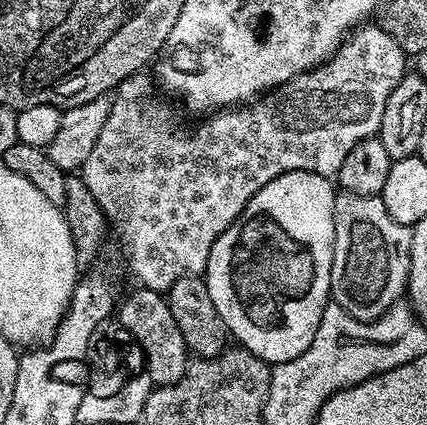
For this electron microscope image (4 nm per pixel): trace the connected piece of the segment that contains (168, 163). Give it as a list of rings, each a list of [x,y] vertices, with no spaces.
[[[376,23],[361,24],[351,30],[340,42],[336,54],[317,69],[298,75],[294,80],[273,89],[271,93],[257,96],[251,103],[245,103],[239,107],[229,107],[205,116],[201,120],[204,122],[193,133],[179,129],[176,126],[176,117],[172,114],[171,107],[163,105],[158,98],[152,97],[154,81],[149,74],[149,78],[147,77],[147,72],[141,71],[135,73],[133,77],[126,78],[115,90],[112,110],[106,119],[106,127],[102,127],[102,135],[98,135],[98,143],[94,143],[94,151],[90,151],[90,159],[86,159],[82,176],[86,187],[90,187],[90,195],[94,195],[94,199],[98,199],[98,207],[102,207],[109,226],[114,233],[120,236],[120,241],[124,244],[125,251],[128,252],[128,265],[132,268],[133,275],[140,280],[137,282],[146,289],[167,291],[178,279],[201,276],[208,265],[210,247],[214,247],[214,239],[218,239],[218,235],[222,235],[222,231],[226,231],[226,227],[230,227],[230,223],[234,223],[234,219],[238,219],[238,215],[246,207],[246,203],[250,203],[250,199],[254,195],[258,195],[258,191],[262,187],[266,187],[266,183],[270,183],[270,179],[278,179],[278,175],[286,175],[290,171],[310,171],[329,179],[335,178],[336,172],[346,160],[346,155],[350,155],[350,150],[358,143],[362,143],[362,139],[379,134],[382,111],[386,111],[386,99],[390,99],[390,91],[394,91],[394,87],[398,87],[398,83],[406,72],[404,61],[406,62],[406,55],[402,51],[402,47],[398,47],[398,43],[394,43],[394,39],[390,39],[390,35],[385,29]]]

